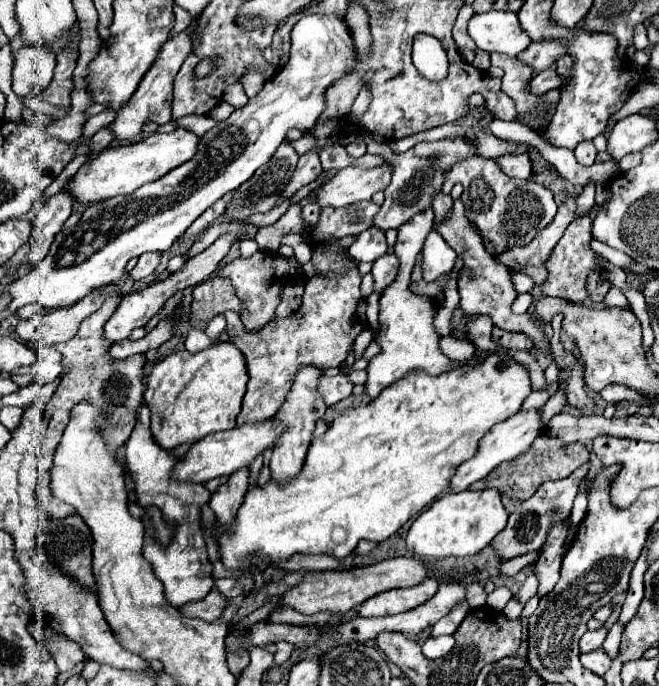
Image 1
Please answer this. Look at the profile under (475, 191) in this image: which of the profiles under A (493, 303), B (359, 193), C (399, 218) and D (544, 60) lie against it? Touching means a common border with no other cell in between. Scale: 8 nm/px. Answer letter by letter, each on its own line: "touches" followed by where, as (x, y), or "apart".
A: touches (464, 210)
B: apart
C: touches (461, 160)
D: apart

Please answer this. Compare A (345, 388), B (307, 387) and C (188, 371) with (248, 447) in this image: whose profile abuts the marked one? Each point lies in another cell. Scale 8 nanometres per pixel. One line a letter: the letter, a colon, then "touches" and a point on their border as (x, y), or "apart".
A: apart
B: touches (285, 432)
C: touches (213, 432)

